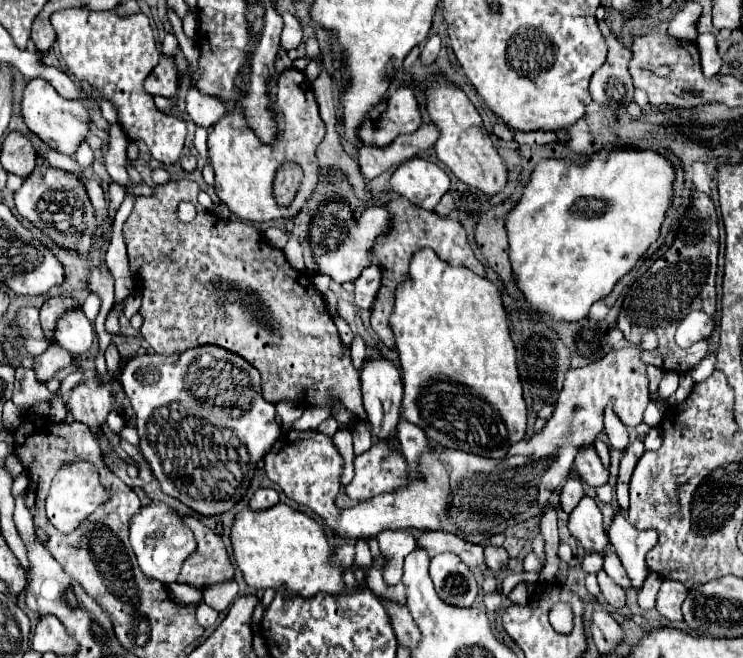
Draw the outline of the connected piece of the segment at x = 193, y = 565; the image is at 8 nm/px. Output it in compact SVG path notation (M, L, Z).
M184 517L184 523L192 529L198 549L184 561L178 581L206 589L214 583L234 579L234 567L222 539L194 517Z

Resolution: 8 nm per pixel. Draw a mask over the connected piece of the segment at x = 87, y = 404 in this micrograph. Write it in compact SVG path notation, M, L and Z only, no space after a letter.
M94 377L76 385L68 395L68 411L72 417L84 417L82 423L86 423L98 439L110 411L118 411L124 423L134 427L132 405L116 381L104 383Z

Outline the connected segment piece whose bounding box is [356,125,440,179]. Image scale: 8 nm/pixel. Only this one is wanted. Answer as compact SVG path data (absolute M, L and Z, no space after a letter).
M422 125L416 133L398 135L386 147L360 145L360 149L356 149L356 159L362 175L366 179L374 179L382 175L386 169L432 147L438 139L438 133L440 131L436 125Z

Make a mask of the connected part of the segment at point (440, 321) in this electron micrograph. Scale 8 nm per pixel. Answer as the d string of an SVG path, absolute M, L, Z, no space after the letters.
M432 249L418 251L412 257L410 269L410 279L396 291L396 305L390 317L404 379L402 419L420 425L432 443L502 459L514 443L524 439L528 423L516 365L516 347L508 331L502 297L490 279L480 277L466 267L444 263Z

